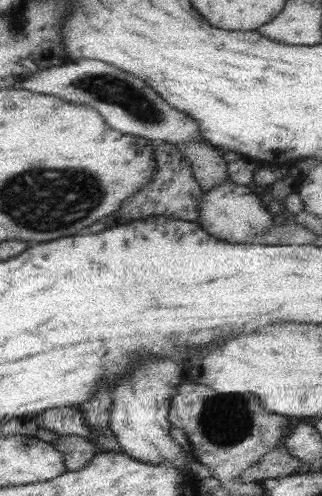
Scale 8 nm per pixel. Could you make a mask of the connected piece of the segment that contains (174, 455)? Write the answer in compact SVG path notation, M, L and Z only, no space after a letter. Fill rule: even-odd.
M144 360L130 376L115 378L116 386L112 392L111 409L109 410L108 430L111 430L117 444L121 446L121 452L131 459L146 464L163 464L179 468L184 474L190 473L184 453L180 445L170 436L170 423L168 420L171 398L177 393L177 388L184 382L180 366L168 366L170 360Z

